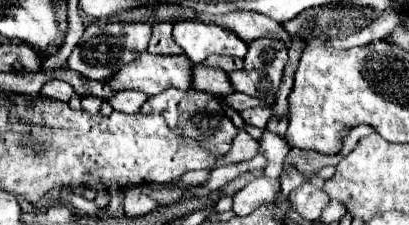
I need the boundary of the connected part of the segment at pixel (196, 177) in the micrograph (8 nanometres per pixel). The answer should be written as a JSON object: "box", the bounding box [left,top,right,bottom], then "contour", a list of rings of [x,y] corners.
{"box":[172,170,208,188],"contour":[[[190,170],[186,174],[182,174],[180,180],[176,180],[172,186],[184,186],[184,188],[190,188],[190,186],[200,186],[204,180],[208,178],[208,170]]]}

